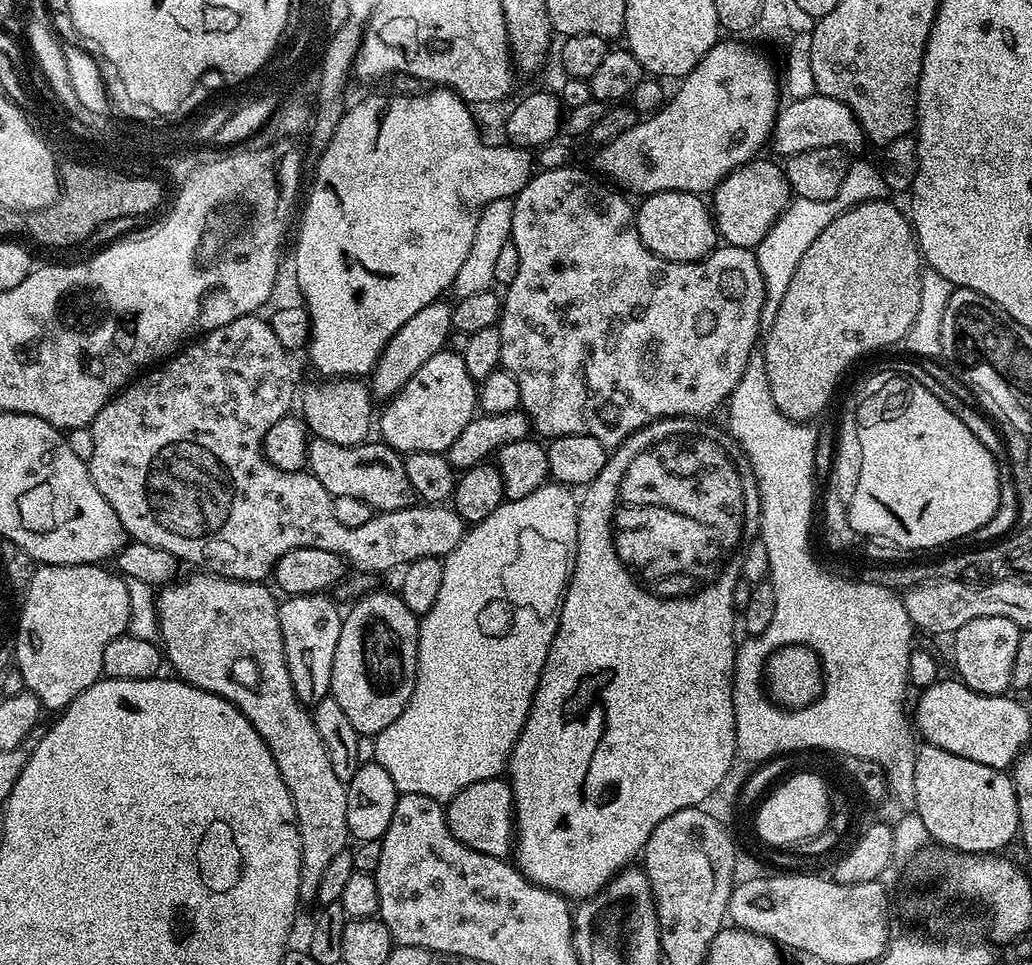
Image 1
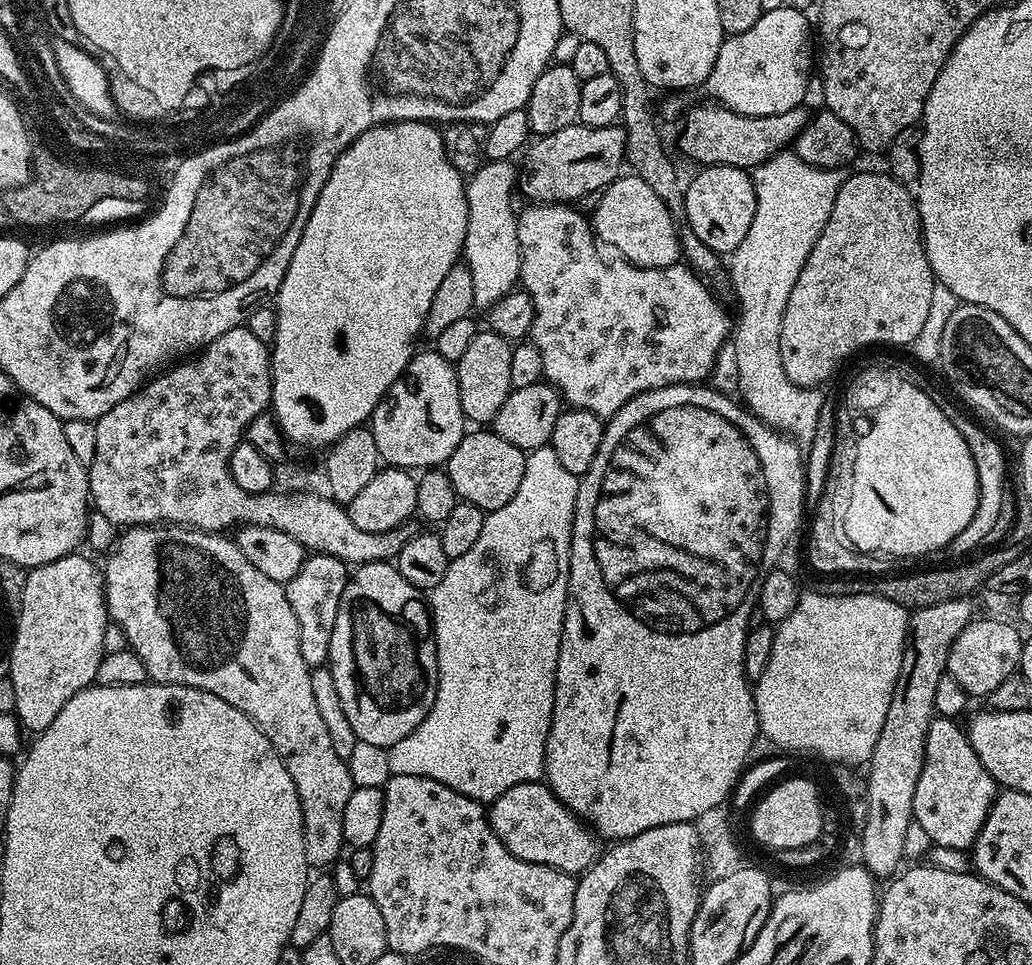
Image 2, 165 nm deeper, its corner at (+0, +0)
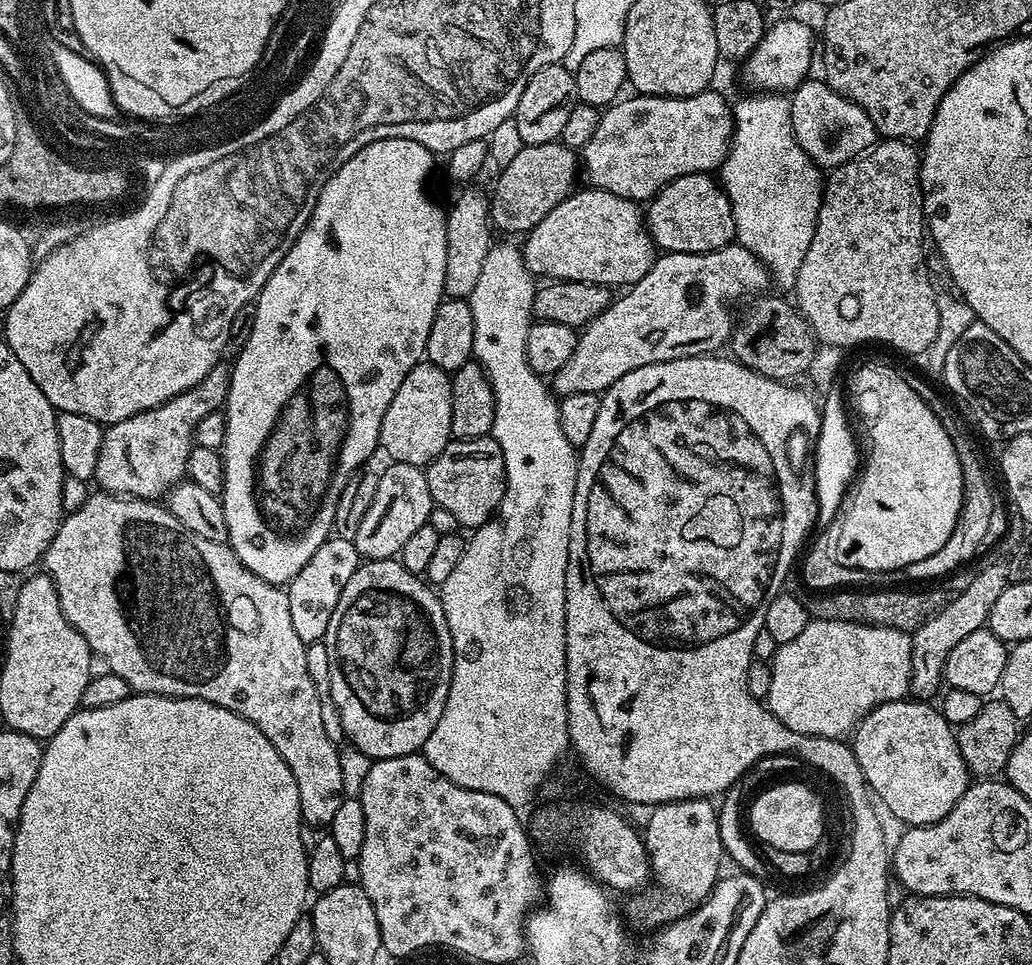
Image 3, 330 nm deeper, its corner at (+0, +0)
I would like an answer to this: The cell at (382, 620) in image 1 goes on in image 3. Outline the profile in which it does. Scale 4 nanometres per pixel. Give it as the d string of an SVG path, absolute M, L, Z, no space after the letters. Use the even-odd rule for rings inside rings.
M399 559L369 560L361 563L360 568L354 570L354 574L350 574L350 582L346 582L346 590L342 590L342 598L338 598L338 607L330 617L330 626L326 626L326 634L322 642L326 646L326 655L330 657L330 694L342 718L347 743L360 750L362 754L370 756L372 760L385 760L419 753L423 749L426 738L434 734L434 726L438 726L438 718L442 718L442 710L446 710L446 698L450 694L454 666L450 626L446 626L446 614L442 610L439 595L417 573L406 570L406 566L402 566Z

